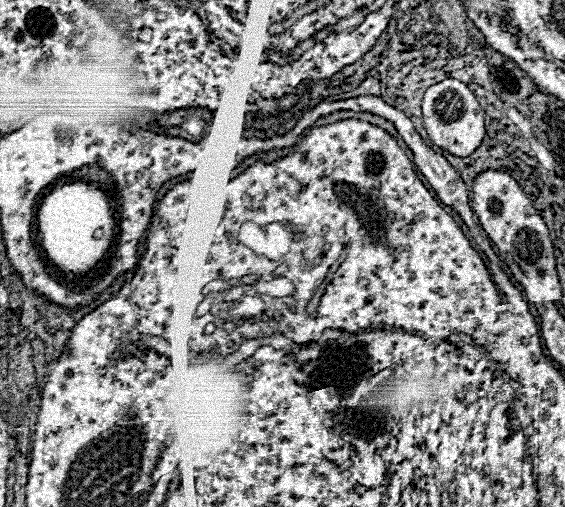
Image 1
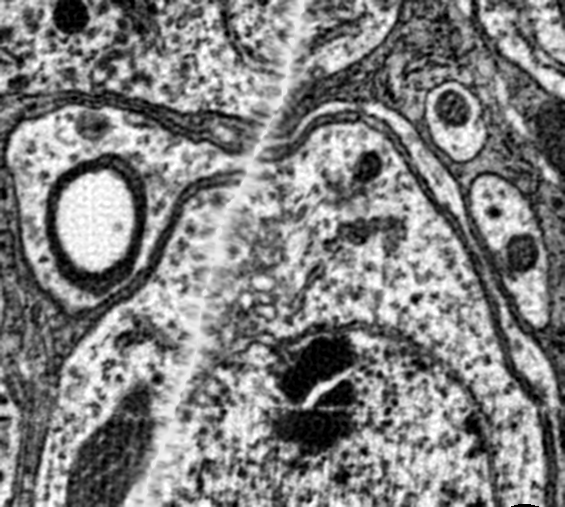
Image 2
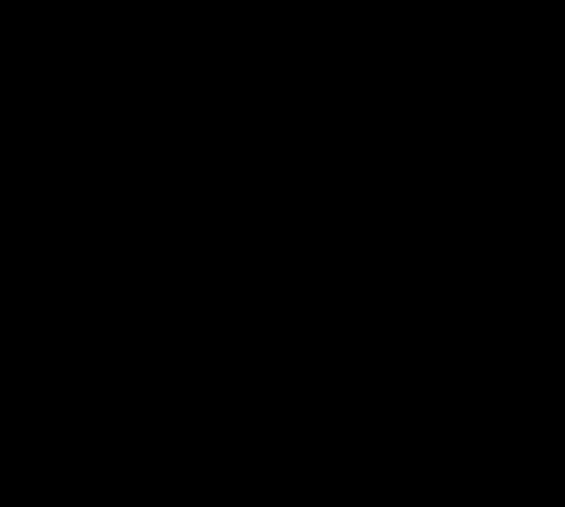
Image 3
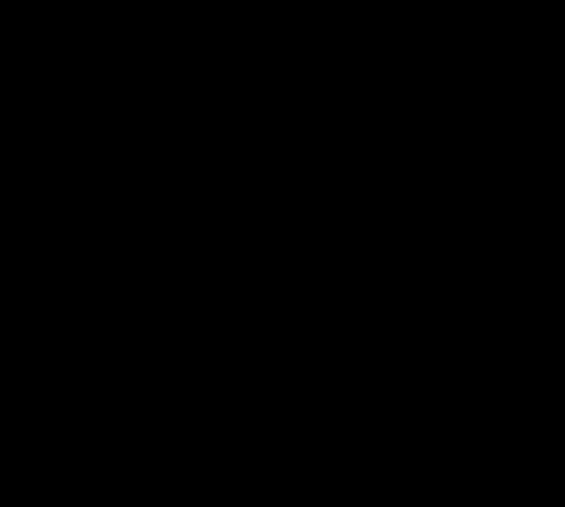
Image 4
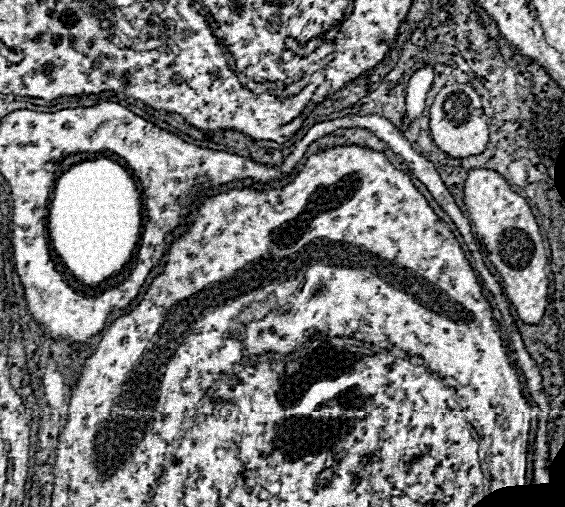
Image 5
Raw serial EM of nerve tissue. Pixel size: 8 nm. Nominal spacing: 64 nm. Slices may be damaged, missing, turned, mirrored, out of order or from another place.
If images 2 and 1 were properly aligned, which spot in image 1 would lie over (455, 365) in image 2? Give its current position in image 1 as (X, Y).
(491, 350)

